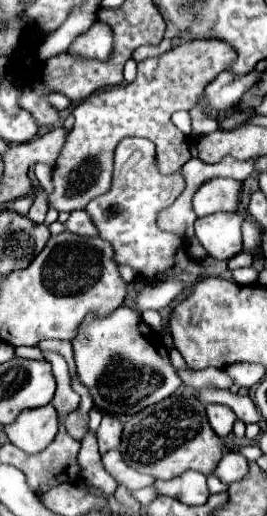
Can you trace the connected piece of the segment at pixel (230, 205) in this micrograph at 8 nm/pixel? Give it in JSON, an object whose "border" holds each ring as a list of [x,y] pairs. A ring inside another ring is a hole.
{"border":[[[214,178],[204,182],[194,194],[194,212],[208,216],[214,212],[236,212],[240,204],[240,182],[230,178]]]}

